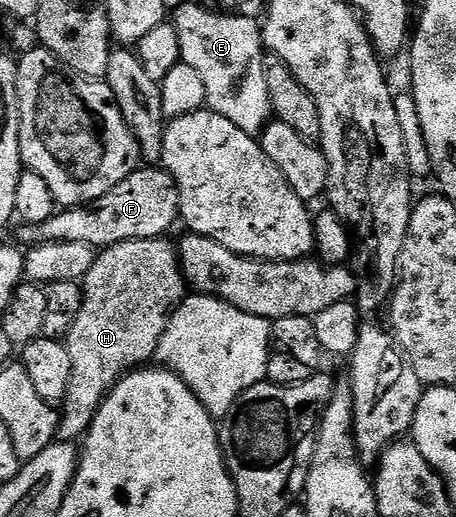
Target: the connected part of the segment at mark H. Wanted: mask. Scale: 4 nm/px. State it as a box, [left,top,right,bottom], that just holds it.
[57,237,188,444]

